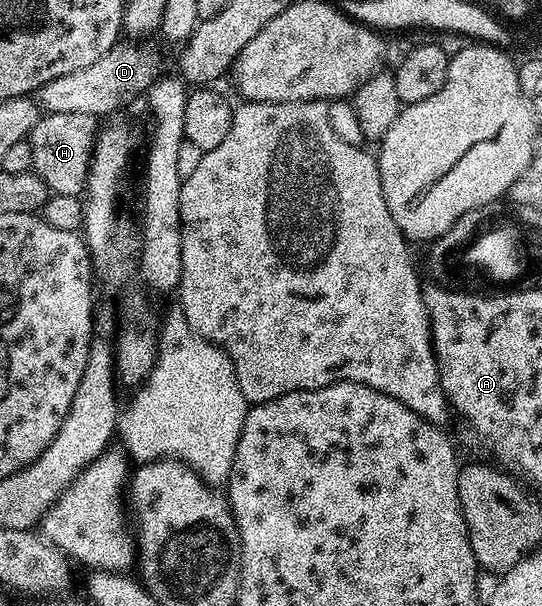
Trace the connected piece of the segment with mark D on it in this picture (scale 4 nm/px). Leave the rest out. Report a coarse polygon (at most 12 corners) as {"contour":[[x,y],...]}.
{"contour":[[116,44],[36,90],[41,110],[95,117],[145,94],[150,47]]}

